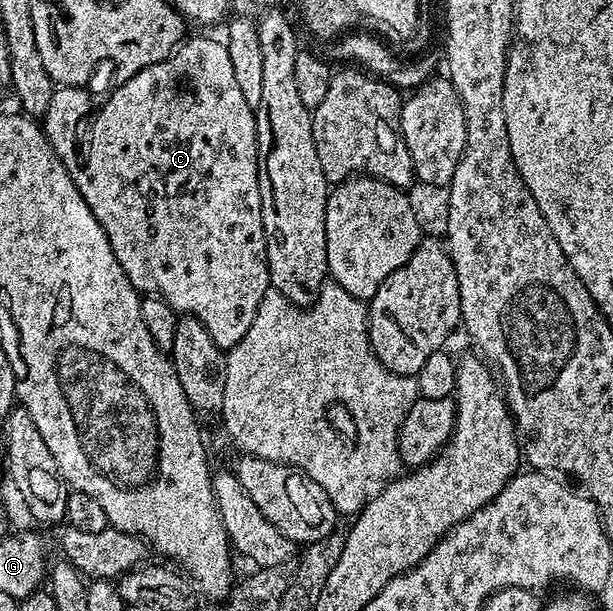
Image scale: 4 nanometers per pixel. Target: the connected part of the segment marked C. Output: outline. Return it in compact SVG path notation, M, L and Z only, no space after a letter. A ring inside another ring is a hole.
M185 39L180 47L162 62L152 64L140 72L136 72L128 80L117 83L112 97L100 108L96 121L92 124L92 137L88 140L88 157L84 160L84 152L80 149L80 136L76 131L80 128L80 92L76 86L60 86L50 98L50 106L42 117L42 127L52 149L56 151L60 161L68 168L74 186L82 194L86 206L98 218L104 227L106 238L110 242L110 250L114 250L114 258L118 258L118 266L130 278L137 292L155 294L165 300L178 314L187 314L198 318L206 326L210 338L222 349L233 348L242 342L242 334L250 330L250 322L254 322L254 314L258 314L258 302L268 292L268 259L266 258L266 238L262 230L262 198L260 197L260 161L256 155L256 113L246 104L242 89L234 78L233 63L227 52L227 43L216 40Z

